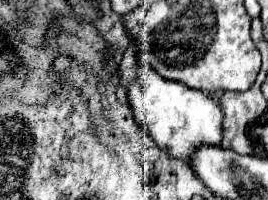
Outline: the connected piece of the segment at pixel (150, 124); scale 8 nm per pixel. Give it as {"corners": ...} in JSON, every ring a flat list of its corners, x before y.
{"corners":[[139,66,139,80,129,84,129,102,135,108,139,122,143,122,155,144,171,158,191,166,191,156,201,146,219,146,221,142,221,108,219,102,199,90,189,90,179,82,169,82,153,72,153,68]]}

